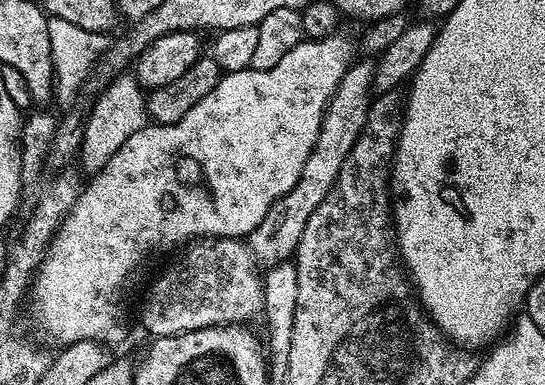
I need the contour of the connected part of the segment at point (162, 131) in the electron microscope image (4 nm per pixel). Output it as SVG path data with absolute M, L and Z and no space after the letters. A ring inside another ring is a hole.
M341 35L324 36L318 40L302 39L300 44L287 50L287 54L283 54L283 58L279 58L279 62L271 66L271 70L255 70L250 66L238 72L224 73L221 81L207 94L207 98L199 98L199 102L195 102L195 106L191 106L191 110L187 110L183 118L170 124L149 122L145 127L135 130L135 134L131 134L131 138L127 138L127 142L123 142L123 146L119 146L119 150L115 150L115 154L109 156L104 166L92 173L93 181L82 187L69 213L62 216L61 225L57 227L57 233L53 235L53 239L45 248L45 256L31 281L33 312L37 315L38 322L49 331L51 339L58 340L58 345L61 346L74 344L80 340L98 339L102 342L110 342L109 340L119 339L121 331L125 328L125 312L121 309L121 287L124 286L129 271L140 260L147 259L152 252L161 252L164 248L175 247L176 244L184 245L202 236L245 238L253 232L255 226L269 213L274 202L283 198L283 194L287 194L293 189L295 182L299 182L299 174L303 174L303 166L315 146L315 138L319 138L319 130L329 99L335 94L349 65L354 63L354 41L352 44L347 37Z

